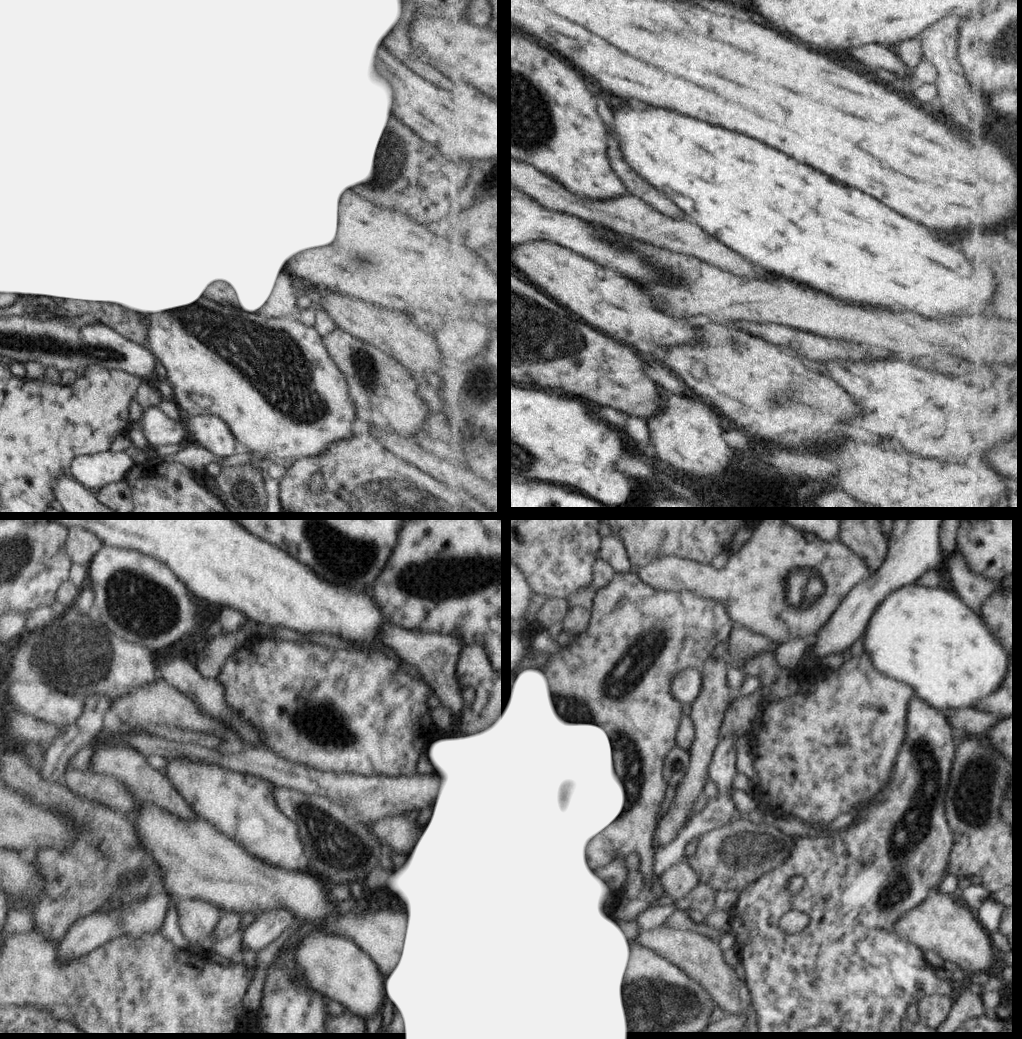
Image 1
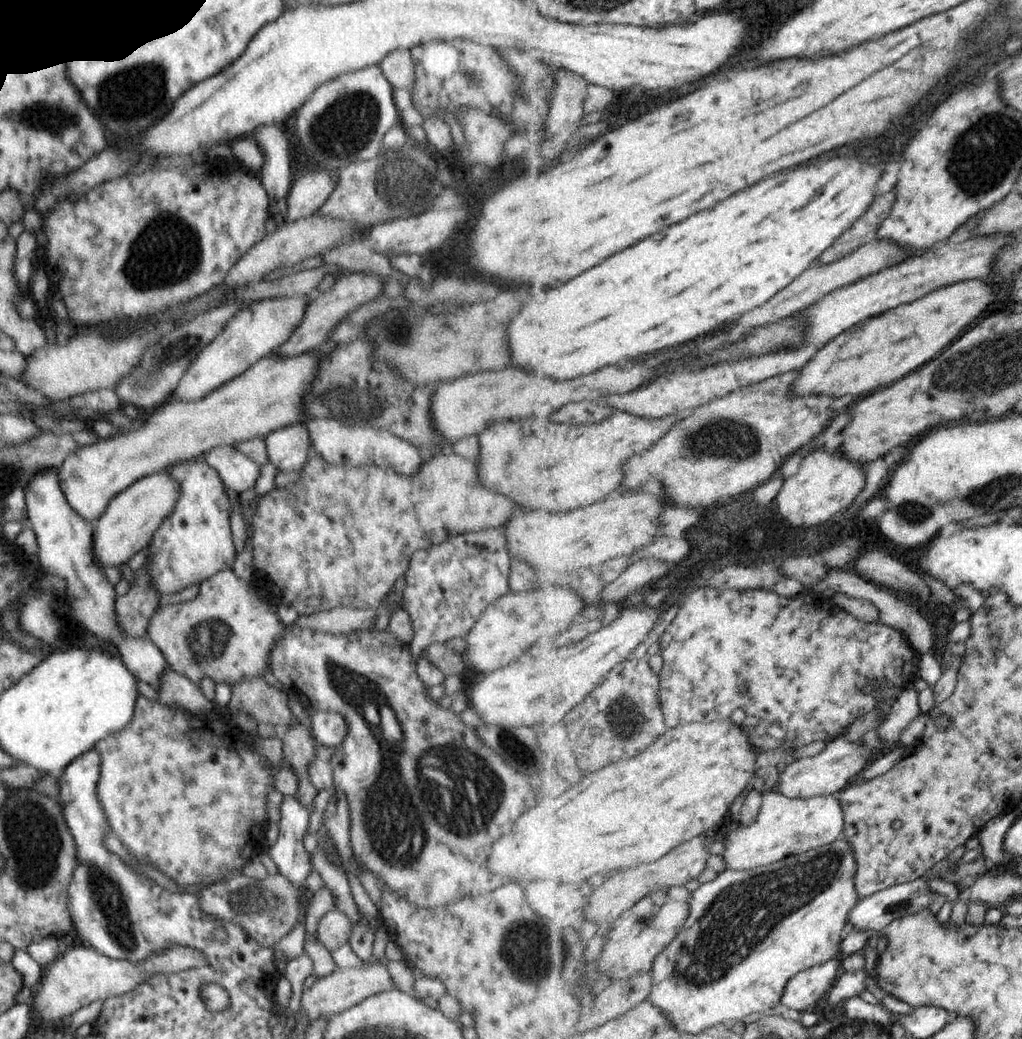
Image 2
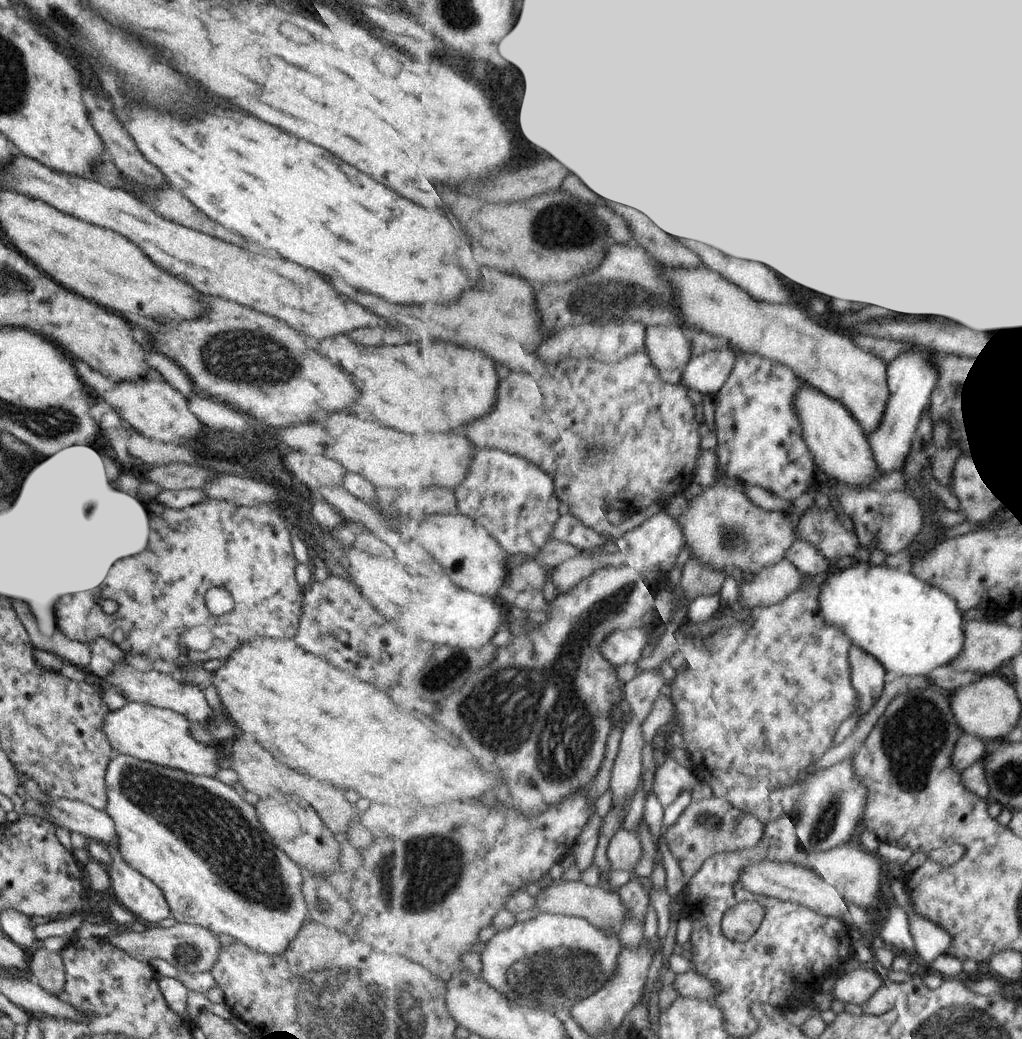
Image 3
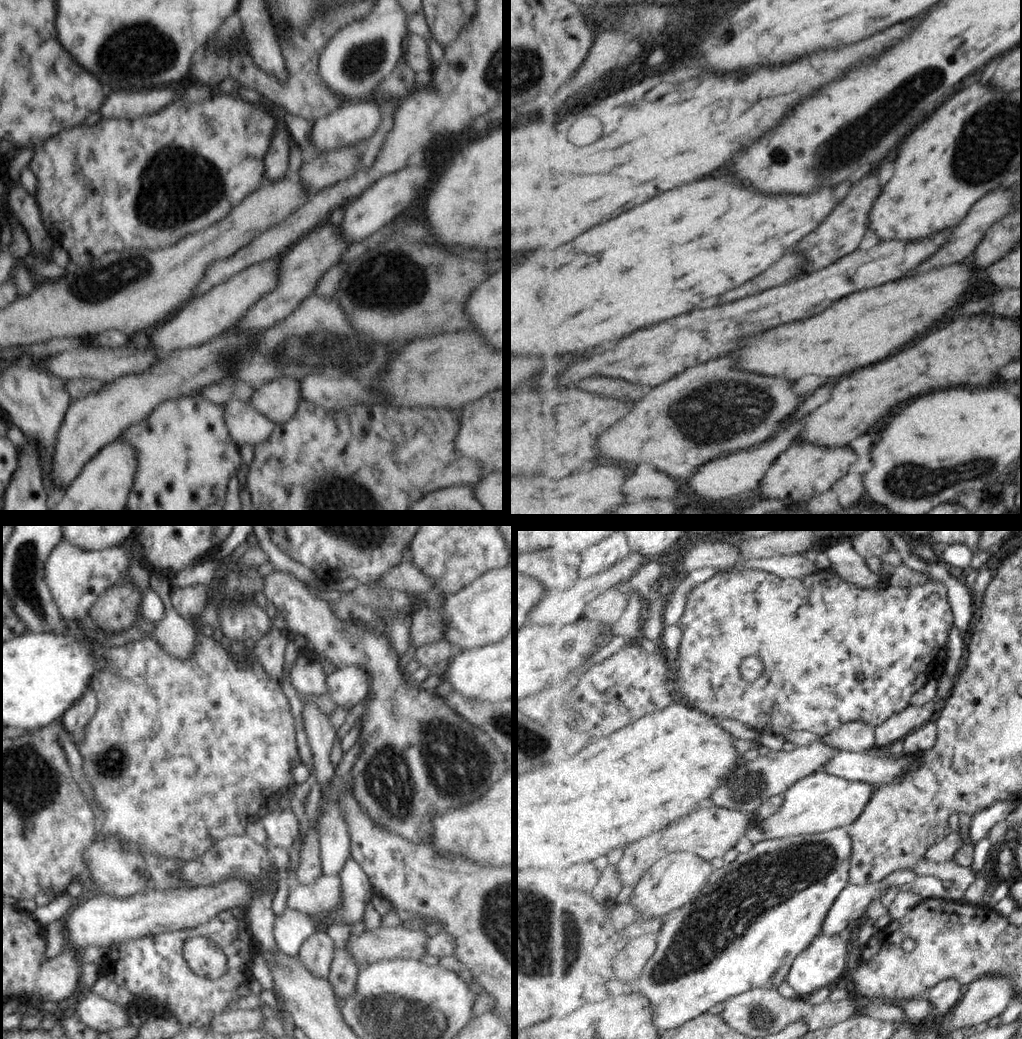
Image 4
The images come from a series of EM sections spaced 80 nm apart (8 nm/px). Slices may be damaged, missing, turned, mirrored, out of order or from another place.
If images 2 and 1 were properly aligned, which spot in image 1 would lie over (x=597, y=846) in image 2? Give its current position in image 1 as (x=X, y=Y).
(x=411, y=284)

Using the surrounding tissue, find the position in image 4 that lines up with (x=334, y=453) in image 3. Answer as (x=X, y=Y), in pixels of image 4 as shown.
(x=634, y=499)

